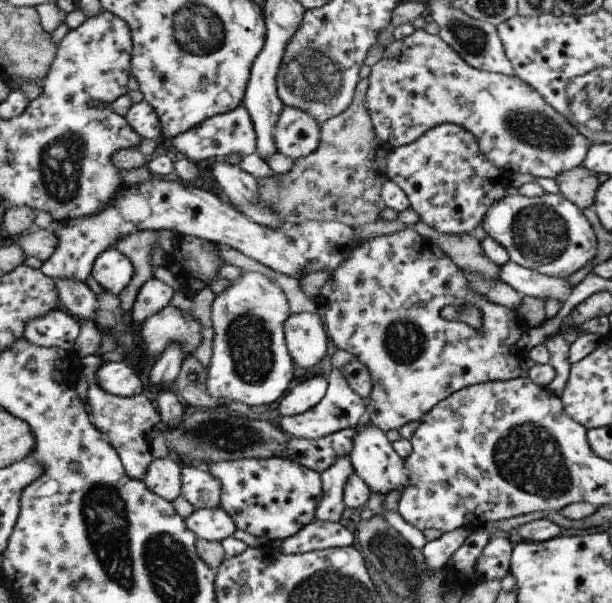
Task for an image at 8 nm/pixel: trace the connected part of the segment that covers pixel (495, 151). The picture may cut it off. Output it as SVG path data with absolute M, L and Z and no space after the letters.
M423 29L413 32L413 34L403 37L400 40L395 40L392 44L386 46L384 55L375 65L371 67L370 75L367 78L368 89L366 90L366 107L368 108L372 125L374 126L376 135L379 140L383 141L390 148L402 147L412 142L415 142L422 134L425 134L433 127L442 125L443 123L453 123L467 129L476 138L480 153L486 159L494 163L496 167L509 171L511 174L515 172L529 173L533 176L545 178L557 178L562 172L571 170L583 164L587 151L591 145L588 138L579 132L577 125L572 125L570 120L565 118L565 115L560 115L557 109L554 109L550 104L544 101L543 95L537 93L536 90L522 81L517 75L507 76L501 73L487 72L481 69L469 66L439 35L430 35Z

